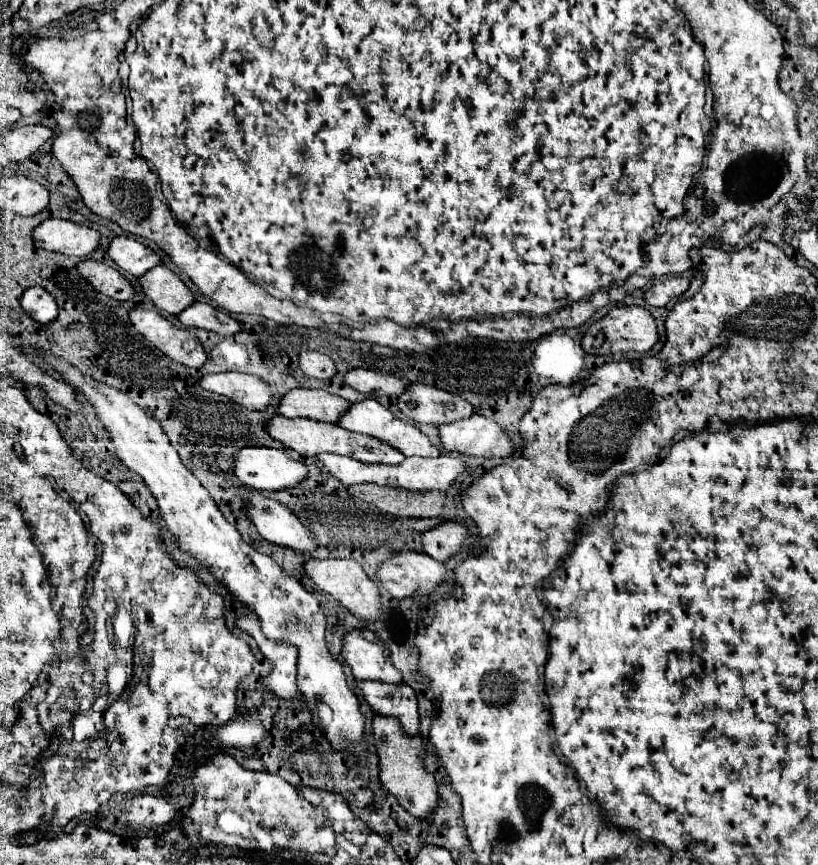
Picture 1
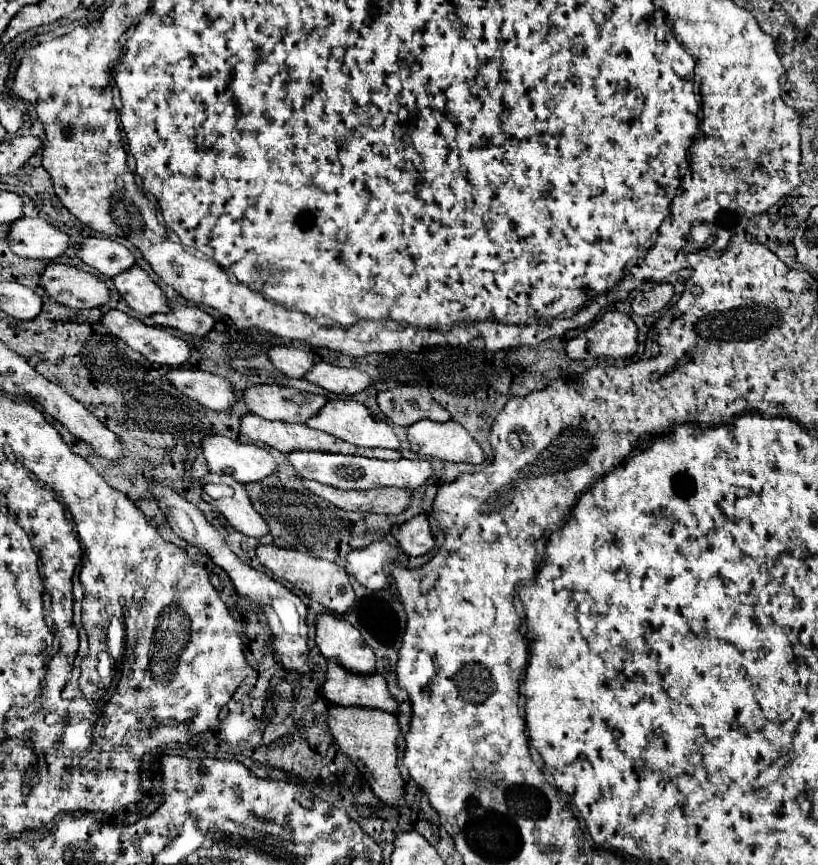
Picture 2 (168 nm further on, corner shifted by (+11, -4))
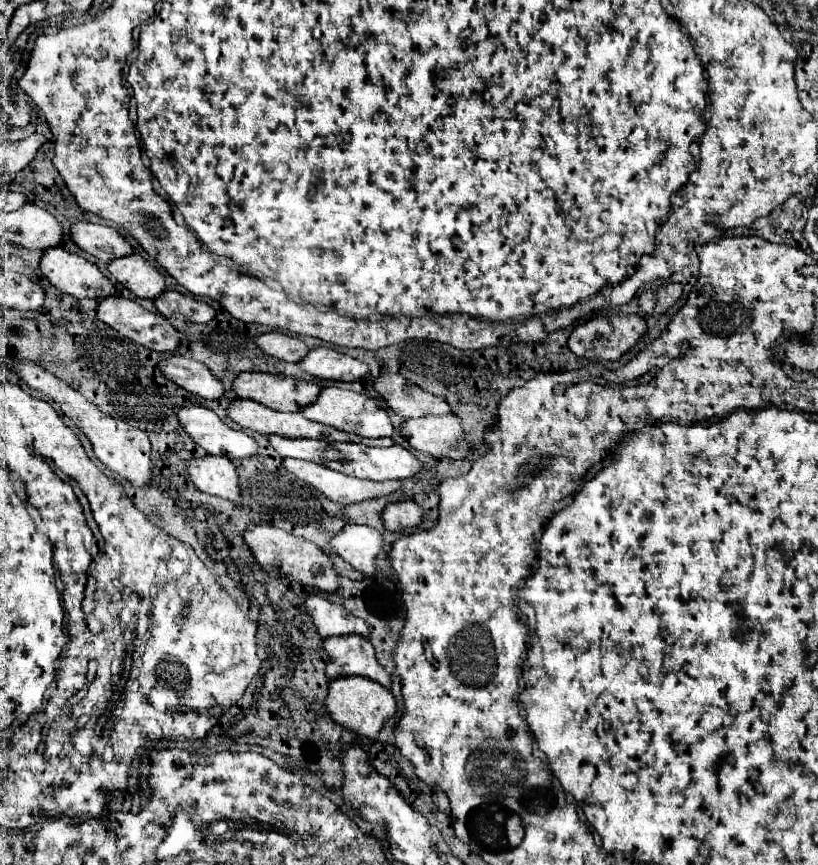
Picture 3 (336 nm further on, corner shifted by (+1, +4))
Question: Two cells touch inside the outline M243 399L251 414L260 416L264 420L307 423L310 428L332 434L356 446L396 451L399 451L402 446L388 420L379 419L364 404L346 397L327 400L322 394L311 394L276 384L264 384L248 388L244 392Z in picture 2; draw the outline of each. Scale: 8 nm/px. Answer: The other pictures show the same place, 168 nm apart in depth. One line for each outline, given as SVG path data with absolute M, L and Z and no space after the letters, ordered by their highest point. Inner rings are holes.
M276 384L251 386L243 399L249 412L270 421L307 423L324 408L327 398Z
M346 397L327 400L322 411L313 418L310 418L307 424L310 428L332 434L332 436L336 436L340 440L345 440L356 446L384 448L396 451L399 451L402 446L398 436L394 434L394 430L390 427L388 420L379 419L364 404Z

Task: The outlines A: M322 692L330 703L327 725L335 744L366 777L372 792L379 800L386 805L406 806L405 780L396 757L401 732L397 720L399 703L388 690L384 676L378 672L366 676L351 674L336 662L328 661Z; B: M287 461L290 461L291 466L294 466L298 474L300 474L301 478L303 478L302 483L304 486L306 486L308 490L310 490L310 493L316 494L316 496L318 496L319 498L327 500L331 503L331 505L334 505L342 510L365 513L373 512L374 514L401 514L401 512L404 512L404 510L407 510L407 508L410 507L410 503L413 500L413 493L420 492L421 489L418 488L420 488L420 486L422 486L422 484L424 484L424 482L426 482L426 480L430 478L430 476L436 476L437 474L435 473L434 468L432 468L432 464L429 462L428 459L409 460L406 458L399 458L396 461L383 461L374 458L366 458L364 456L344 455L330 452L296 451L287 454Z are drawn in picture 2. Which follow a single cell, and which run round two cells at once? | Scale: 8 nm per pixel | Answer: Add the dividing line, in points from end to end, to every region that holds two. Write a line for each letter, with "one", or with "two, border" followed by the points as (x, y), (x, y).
A: two, border (330, 704), (338, 703), (347, 706), (378, 708), (396, 715)
B: two, border (303, 479), (313, 479), (342, 489), (393, 486), (413, 492)

